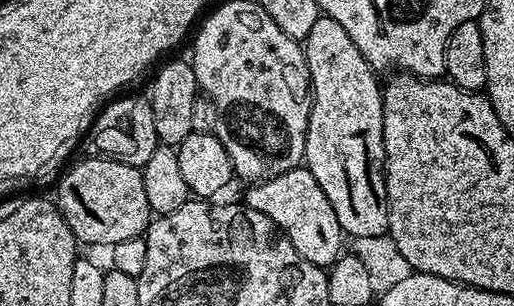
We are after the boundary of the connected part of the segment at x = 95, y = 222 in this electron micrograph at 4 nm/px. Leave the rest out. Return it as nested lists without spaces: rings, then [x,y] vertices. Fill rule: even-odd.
[[[97,159],[81,160],[74,168],[66,167],[56,181],[55,203],[67,226],[82,245],[112,246],[142,235],[149,227],[151,213],[140,167],[118,160]]]

